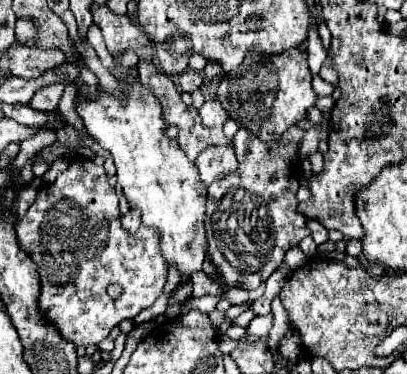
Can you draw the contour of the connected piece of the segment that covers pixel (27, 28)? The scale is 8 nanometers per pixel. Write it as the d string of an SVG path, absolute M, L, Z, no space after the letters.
M20 17L16 21L16 43L36 41L36 33L38 33L38 25L32 17Z

